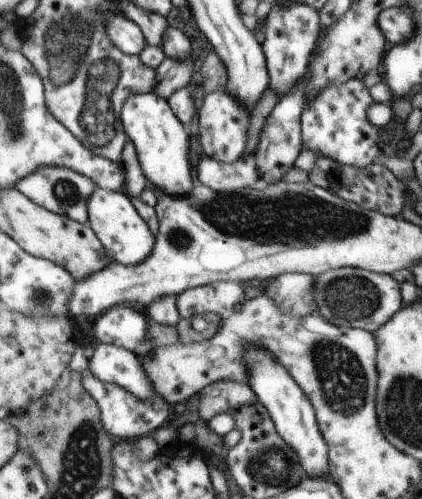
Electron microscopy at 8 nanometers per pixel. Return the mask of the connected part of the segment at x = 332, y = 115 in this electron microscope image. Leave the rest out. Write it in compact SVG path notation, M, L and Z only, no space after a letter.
M349 79L347 83L331 83L323 87L317 97L305 105L301 114L302 147L317 155L329 157L341 165L367 167L373 164L381 150L377 145L377 131L367 119L367 109L373 98L364 81Z

